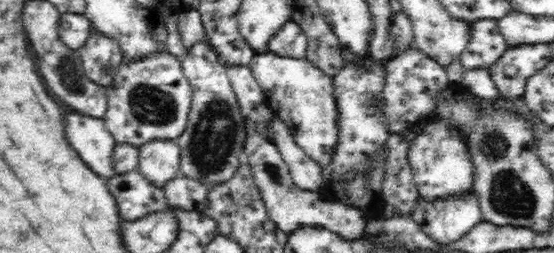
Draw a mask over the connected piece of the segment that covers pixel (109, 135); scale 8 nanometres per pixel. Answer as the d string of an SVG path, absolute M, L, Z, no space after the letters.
M72 113L70 115L70 141L74 141L73 148L96 174L104 177L104 179L120 175L118 174L117 162L113 158L117 141L113 133L106 127L103 118Z

